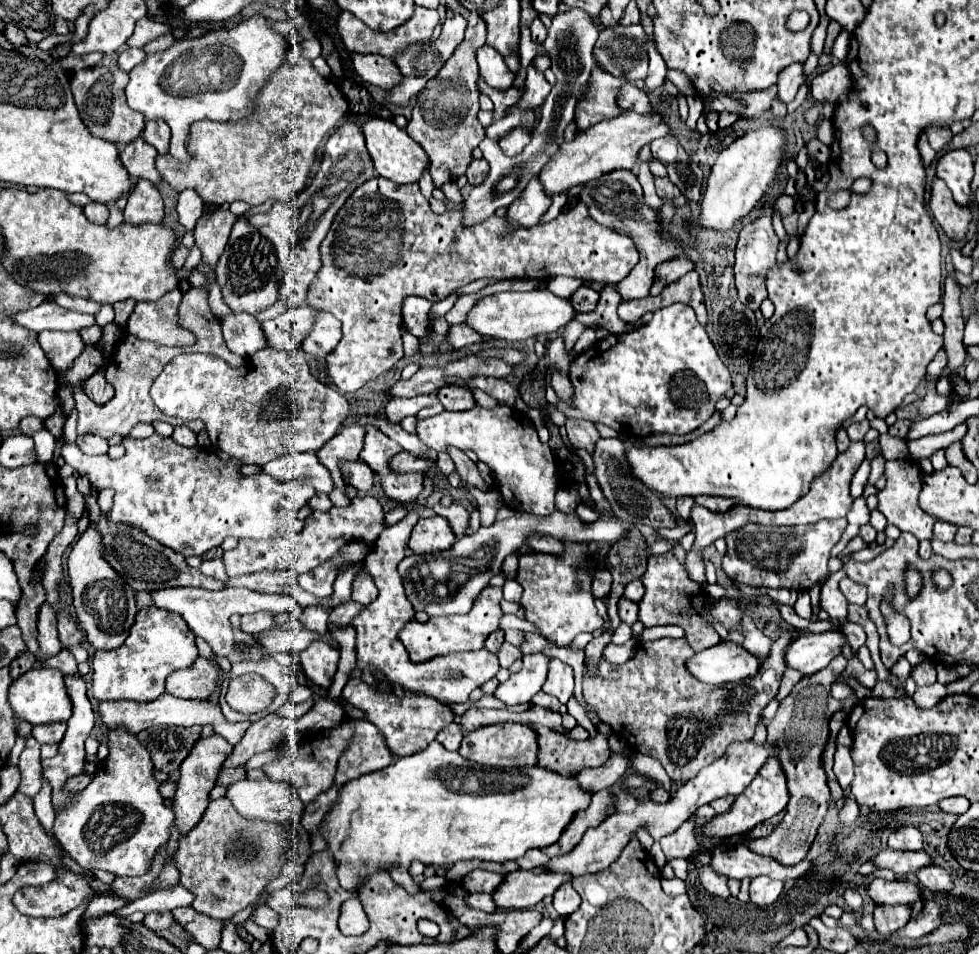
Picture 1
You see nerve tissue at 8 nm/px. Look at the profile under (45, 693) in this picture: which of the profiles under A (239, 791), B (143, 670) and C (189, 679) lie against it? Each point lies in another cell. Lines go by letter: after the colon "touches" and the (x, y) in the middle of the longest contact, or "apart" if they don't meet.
A: apart
B: apart
C: apart

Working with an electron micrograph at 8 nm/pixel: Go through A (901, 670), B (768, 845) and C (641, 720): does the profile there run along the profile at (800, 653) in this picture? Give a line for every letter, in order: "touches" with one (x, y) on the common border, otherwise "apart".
A: apart
B: touches (827, 665)
C: touches (787, 647)

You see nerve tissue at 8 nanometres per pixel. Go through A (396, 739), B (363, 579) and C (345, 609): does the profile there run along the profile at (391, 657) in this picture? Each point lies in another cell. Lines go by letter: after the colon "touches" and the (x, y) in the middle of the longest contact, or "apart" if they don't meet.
A: touches (369, 683)
B: touches (375, 586)
C: touches (357, 613)

